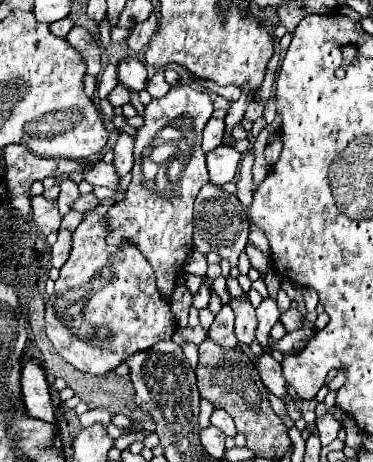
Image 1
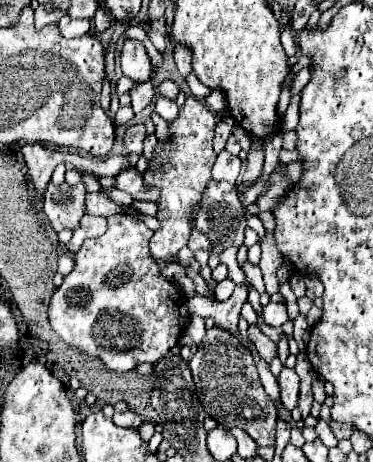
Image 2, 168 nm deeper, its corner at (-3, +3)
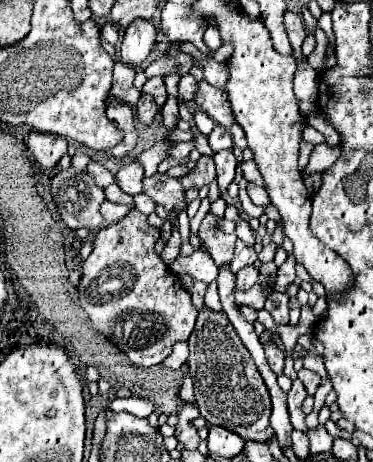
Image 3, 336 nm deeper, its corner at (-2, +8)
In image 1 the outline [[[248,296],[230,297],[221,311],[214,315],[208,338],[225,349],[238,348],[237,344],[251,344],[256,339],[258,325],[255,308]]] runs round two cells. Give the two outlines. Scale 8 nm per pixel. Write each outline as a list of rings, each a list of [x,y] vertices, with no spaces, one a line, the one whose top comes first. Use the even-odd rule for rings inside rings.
[[[230,297],[228,304],[235,315],[234,331],[237,341],[249,345],[256,339],[258,320],[255,316],[255,308],[247,297]]]
[[[224,304],[221,311],[214,315],[213,323],[208,331],[208,338],[213,340],[216,345],[220,345],[225,349],[238,348],[237,337],[234,331],[235,315],[229,304]]]

